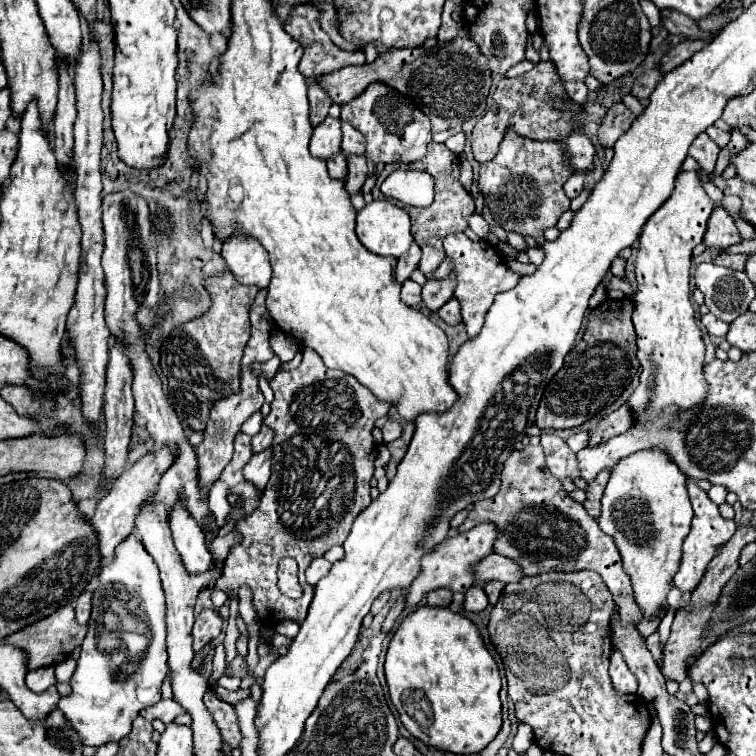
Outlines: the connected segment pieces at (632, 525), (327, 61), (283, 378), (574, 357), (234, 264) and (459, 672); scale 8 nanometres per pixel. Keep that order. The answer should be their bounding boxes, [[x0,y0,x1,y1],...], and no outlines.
[[599,450,693,620],[285,4,365,78],[215,348,391,626],[535,300,639,430],[221,234,271,288],[385,604,501,754]]

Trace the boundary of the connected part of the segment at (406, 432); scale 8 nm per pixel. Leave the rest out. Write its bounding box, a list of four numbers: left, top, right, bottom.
[387,422,415,480]

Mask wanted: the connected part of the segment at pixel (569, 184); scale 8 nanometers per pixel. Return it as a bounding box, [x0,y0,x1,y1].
[563,171,586,200]

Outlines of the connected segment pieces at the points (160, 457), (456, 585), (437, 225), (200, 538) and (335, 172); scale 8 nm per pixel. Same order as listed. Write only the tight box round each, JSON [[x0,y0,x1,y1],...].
[[91,448,171,558],[407,522,499,604],[403,142,475,276],[169,508,213,574],[327,154,347,180]]

